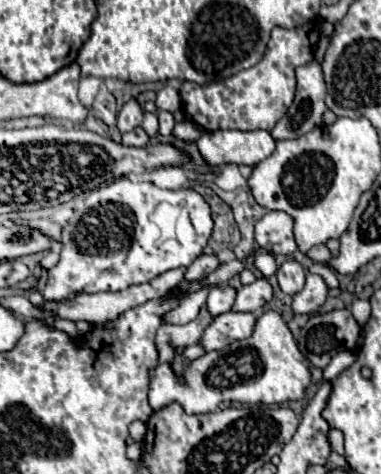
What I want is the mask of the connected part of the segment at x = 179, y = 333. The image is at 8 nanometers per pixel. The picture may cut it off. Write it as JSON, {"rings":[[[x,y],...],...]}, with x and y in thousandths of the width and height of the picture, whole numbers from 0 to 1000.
{"rings":[[[533,648],[517,671],[493,686],[420,686],[409,703],[409,736],[415,736],[415,762],[441,766],[457,749],[457,732],[488,732],[488,728],[525,728],[535,694],[556,681],[562,671]]]}

